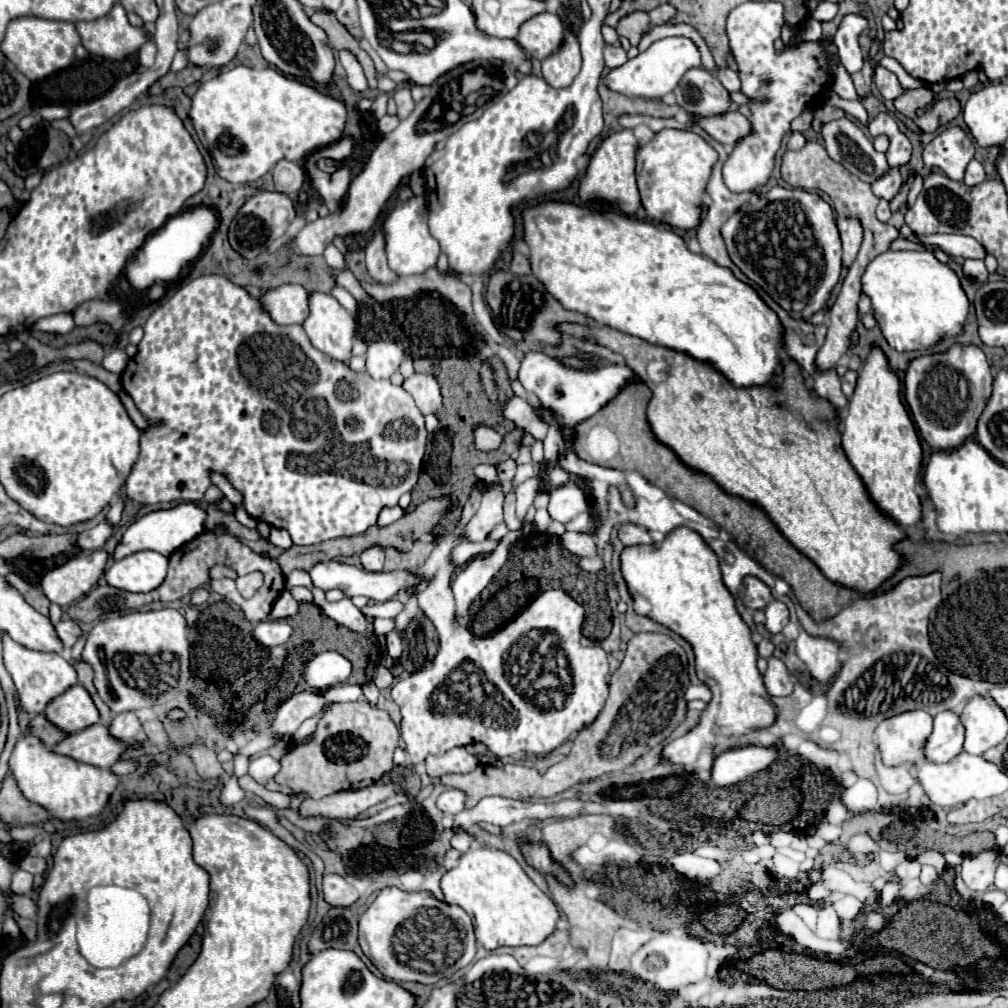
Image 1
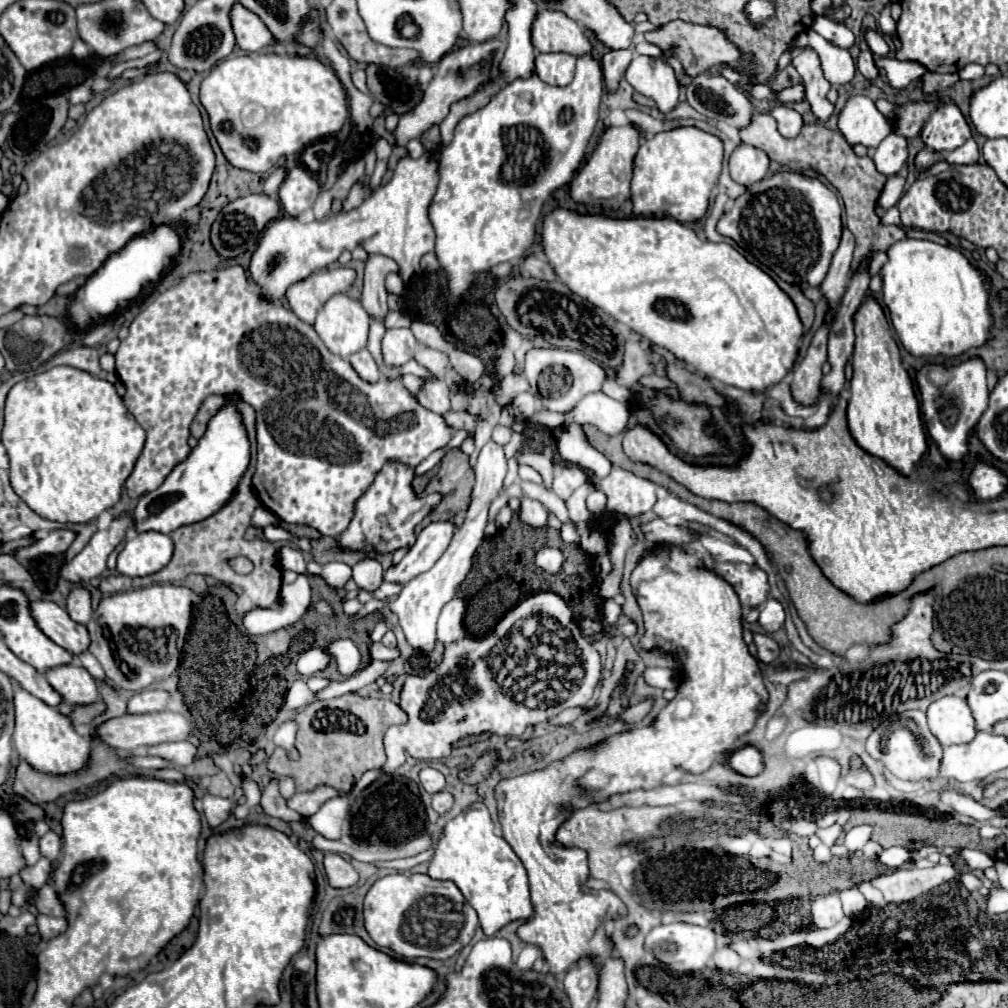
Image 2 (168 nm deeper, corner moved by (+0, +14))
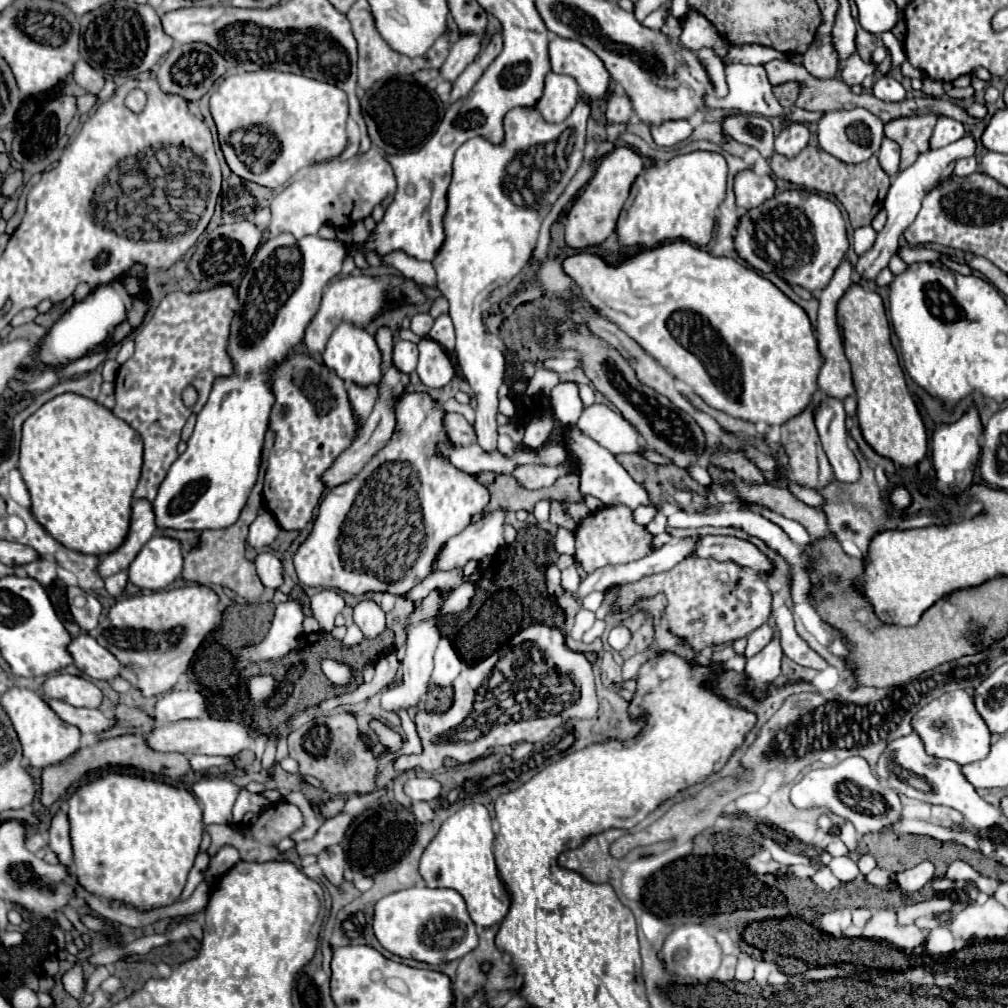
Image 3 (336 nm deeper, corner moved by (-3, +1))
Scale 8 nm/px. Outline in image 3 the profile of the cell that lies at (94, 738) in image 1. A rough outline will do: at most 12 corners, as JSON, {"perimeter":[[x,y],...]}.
{"perimeter":[[221,718],[155,724],[157,752],[231,756],[249,726]]}

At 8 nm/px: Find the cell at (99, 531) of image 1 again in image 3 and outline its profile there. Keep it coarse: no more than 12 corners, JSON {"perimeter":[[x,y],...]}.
{"perimeter":[[37,558],[21,566],[29,578],[49,586],[57,578],[57,562]]}

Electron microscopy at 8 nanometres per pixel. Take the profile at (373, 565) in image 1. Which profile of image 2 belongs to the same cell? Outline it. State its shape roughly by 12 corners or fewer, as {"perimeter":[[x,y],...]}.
{"perimeter":[[374,557],[352,567],[352,579],[364,591],[376,591],[384,571]]}

